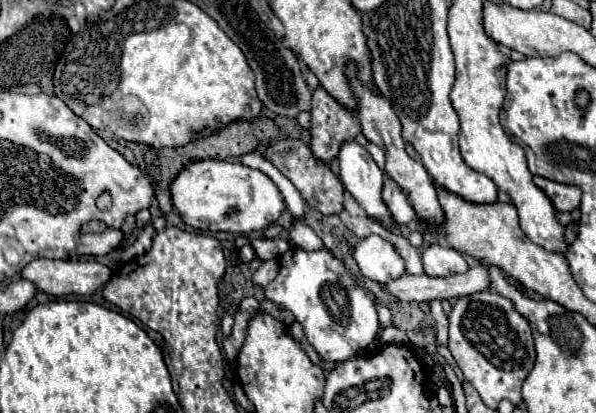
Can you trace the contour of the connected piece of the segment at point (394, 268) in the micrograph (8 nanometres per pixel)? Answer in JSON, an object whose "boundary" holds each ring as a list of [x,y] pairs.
{"boundary":[[[376,234],[358,242],[354,250],[354,258],[362,274],[380,284],[388,284],[406,274],[402,256],[396,252],[396,248],[388,240]]]}

